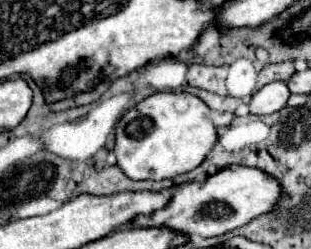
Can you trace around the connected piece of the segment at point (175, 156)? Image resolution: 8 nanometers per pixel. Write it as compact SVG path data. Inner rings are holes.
M153 93L129 109L115 127L117 165L129 179L169 179L193 171L217 143L211 109L191 93Z

